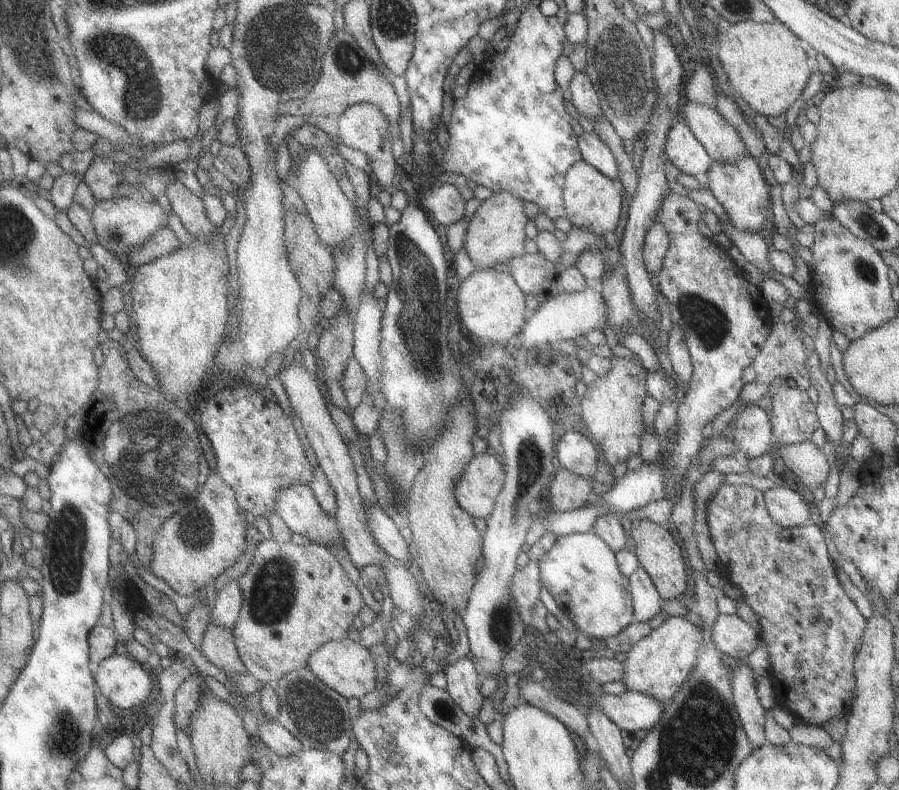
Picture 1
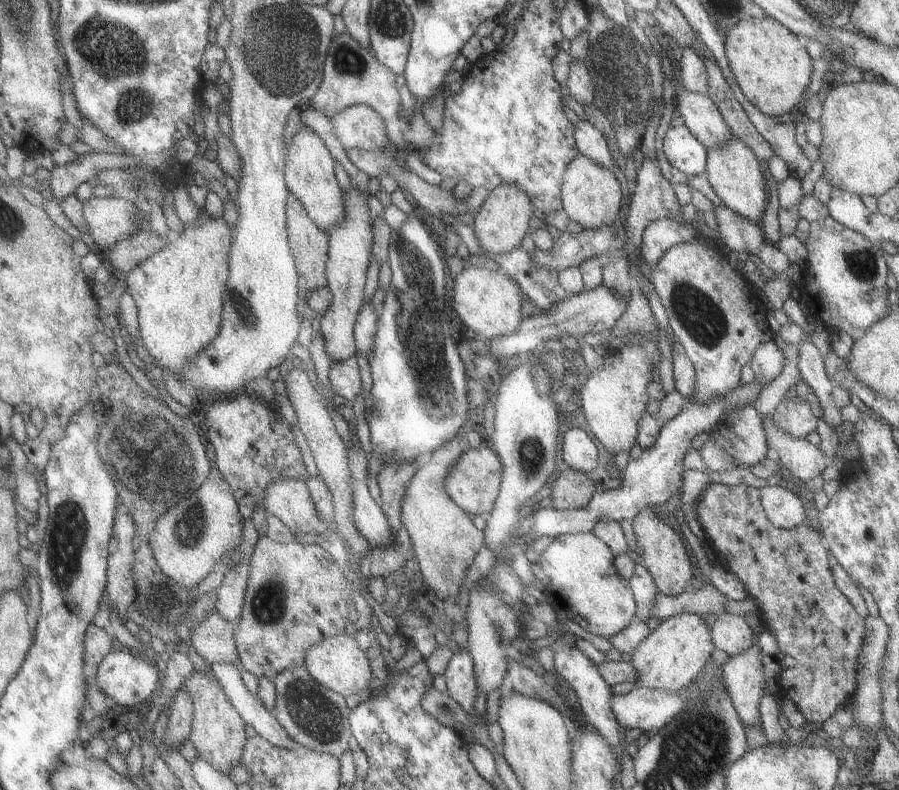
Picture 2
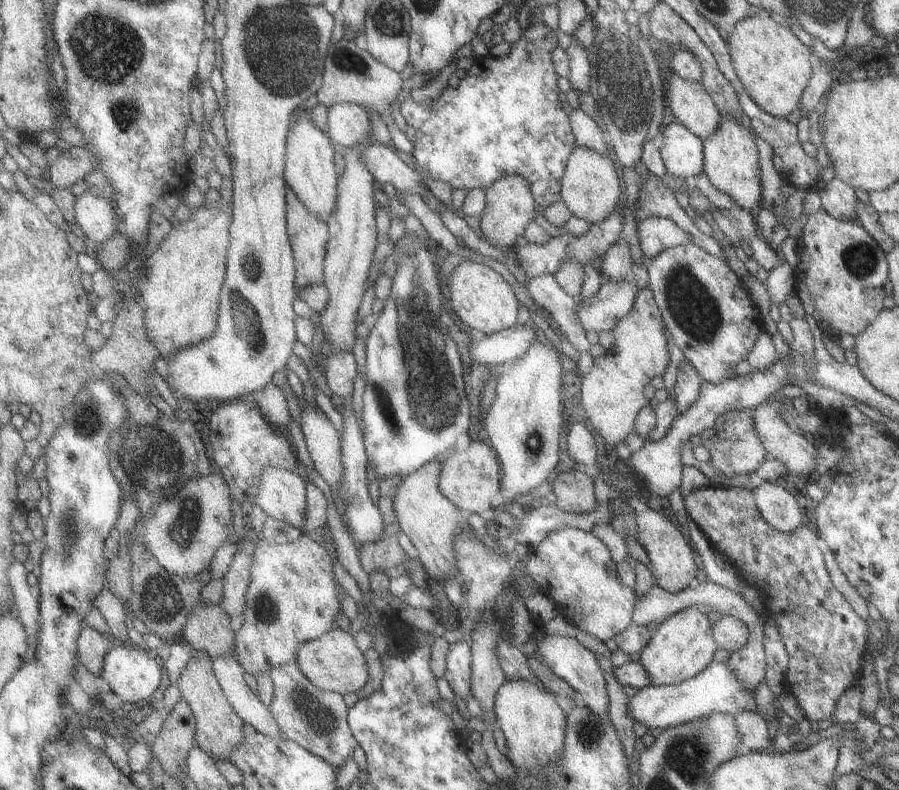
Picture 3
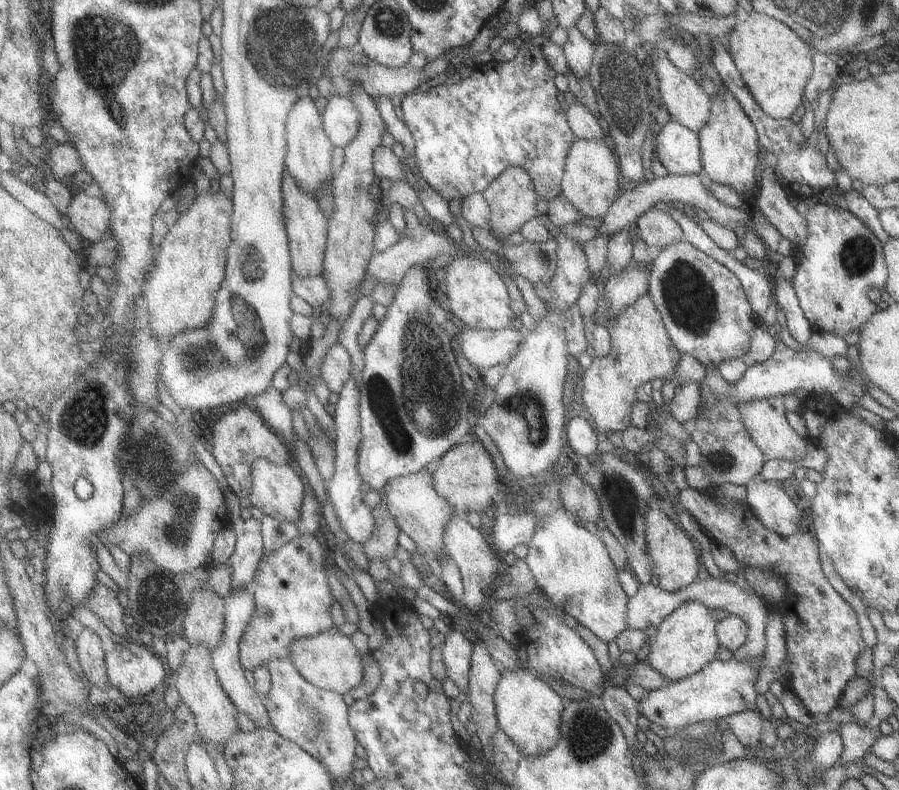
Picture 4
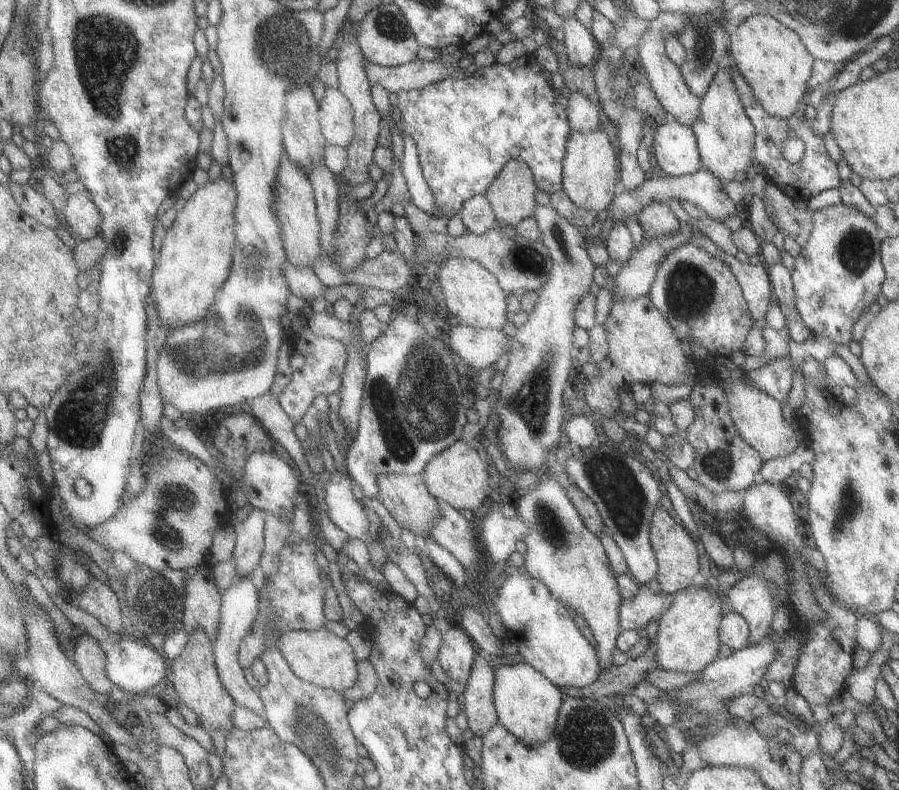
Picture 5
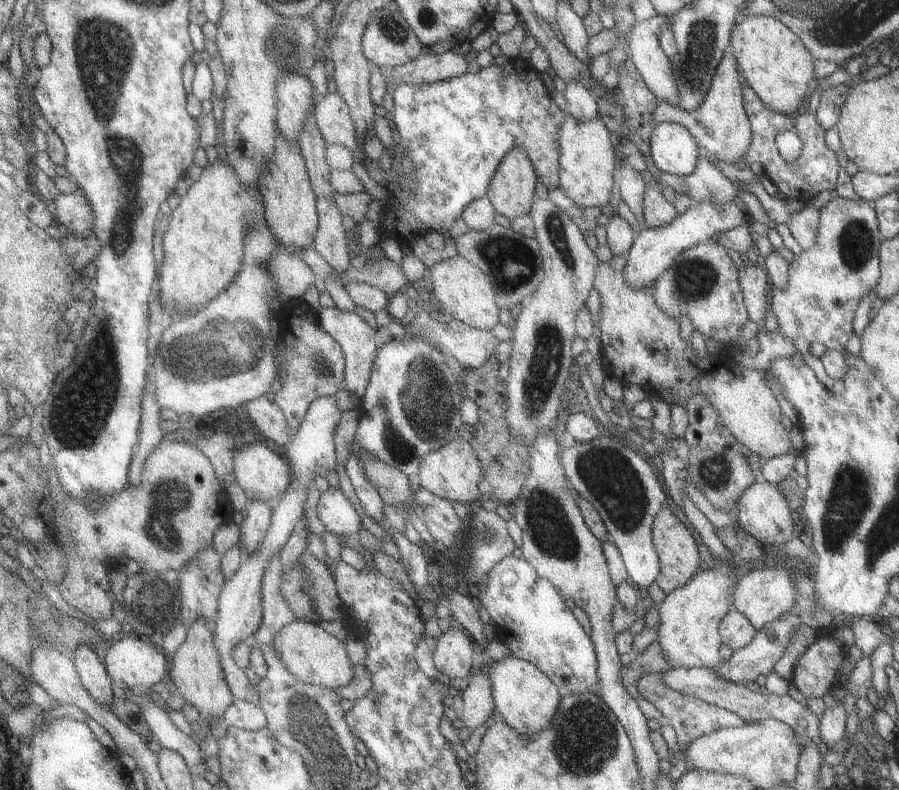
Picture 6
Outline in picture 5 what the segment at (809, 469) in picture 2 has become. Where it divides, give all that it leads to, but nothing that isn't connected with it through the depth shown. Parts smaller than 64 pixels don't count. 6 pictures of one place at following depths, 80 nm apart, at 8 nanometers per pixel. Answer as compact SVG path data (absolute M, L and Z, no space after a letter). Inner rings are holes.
M746 374L735 384L724 389L726 403L730 412L733 426L740 437L761 457L765 462L773 457L784 457L791 454L798 445L793 431L788 422L781 417L782 404L768 394L753 388L746 380Z

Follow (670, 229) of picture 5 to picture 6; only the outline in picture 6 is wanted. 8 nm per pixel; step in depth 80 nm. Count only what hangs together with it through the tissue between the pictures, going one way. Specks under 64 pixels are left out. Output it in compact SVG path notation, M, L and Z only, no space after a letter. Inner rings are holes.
M659 186L644 187L642 194L642 222L641 228L662 227L675 218L673 205L663 197L664 189Z

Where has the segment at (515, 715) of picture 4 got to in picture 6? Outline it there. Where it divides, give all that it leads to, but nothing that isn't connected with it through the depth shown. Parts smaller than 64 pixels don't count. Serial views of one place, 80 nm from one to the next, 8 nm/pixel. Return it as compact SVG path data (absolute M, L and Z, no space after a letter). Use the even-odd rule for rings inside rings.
M501 658L487 668L493 685L495 714L520 735L539 733L552 722L562 691L533 663L515 658Z

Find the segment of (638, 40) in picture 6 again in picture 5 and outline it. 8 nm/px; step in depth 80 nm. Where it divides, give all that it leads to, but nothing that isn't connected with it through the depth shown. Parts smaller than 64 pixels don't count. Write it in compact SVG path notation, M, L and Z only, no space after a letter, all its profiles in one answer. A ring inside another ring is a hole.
M659 11L649 20L647 30L643 33L640 41L632 49L631 54L637 64L641 65L648 85L657 97L667 117L682 125L691 125L700 114L701 97L694 95L685 84L678 66L675 66L664 51L664 40L666 36L677 34L684 29L684 25L690 22L685 13L668 13Z

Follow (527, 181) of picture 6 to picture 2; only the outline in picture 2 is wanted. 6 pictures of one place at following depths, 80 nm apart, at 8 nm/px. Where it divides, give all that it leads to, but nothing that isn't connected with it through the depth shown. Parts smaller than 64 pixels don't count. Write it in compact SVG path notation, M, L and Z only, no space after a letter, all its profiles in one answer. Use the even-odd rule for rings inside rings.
M501 183L490 191L487 200L474 216L473 230L477 235L483 254L481 262L490 263L495 255L508 253L519 248L527 232L527 222L531 220L531 205L528 196L514 184ZM487 255L489 255L487 259Z

